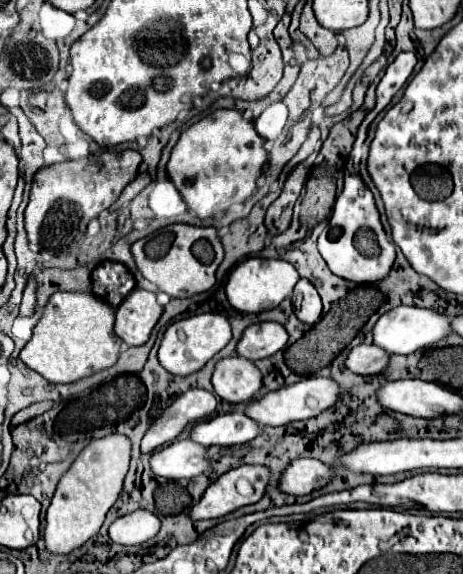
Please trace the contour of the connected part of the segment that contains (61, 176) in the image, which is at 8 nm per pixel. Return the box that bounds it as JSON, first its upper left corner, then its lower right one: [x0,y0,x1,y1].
[24,160,134,254]

